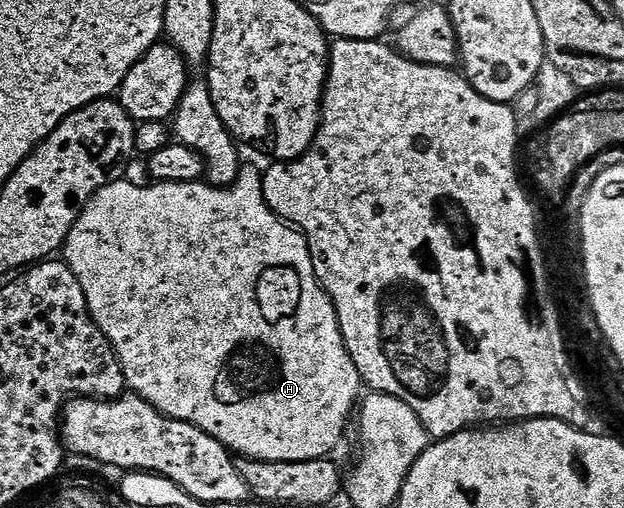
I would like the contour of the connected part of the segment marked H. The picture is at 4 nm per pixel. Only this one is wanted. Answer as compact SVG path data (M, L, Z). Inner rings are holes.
M242 175L238 177L236 183L228 187L218 187L201 181L192 181L191 183L167 183L162 181L148 184L132 185L128 179L122 179L113 181L107 187L103 187L85 204L85 209L79 215L77 222L73 224L73 229L69 232L69 237L65 240L63 246L63 260L65 264L71 267L71 271L75 271L75 279L79 279L79 283L83 283L83 295L87 295L91 315L95 319L95 323L103 331L103 335L107 335L111 347L121 361L121 370L125 376L126 386L137 396L145 401L150 401L160 413L165 413L168 417L174 417L180 421L186 421L203 431L207 431L217 441L224 443L226 449L242 457L254 457L256 461L316 461L328 458L332 454L329 452L336 447L337 440L344 435L345 424L348 423L349 416L352 413L354 416L355 410L362 400L363 392L361 393L361 389L363 390L363 382L345 346L343 335L341 334L341 323L333 306L333 298L321 285L317 275L317 268L313 266L309 245L305 242L304 237L292 225L282 221L276 213L271 211L271 207L265 202L265 196L261 190L260 176L248 177L248 175Z

